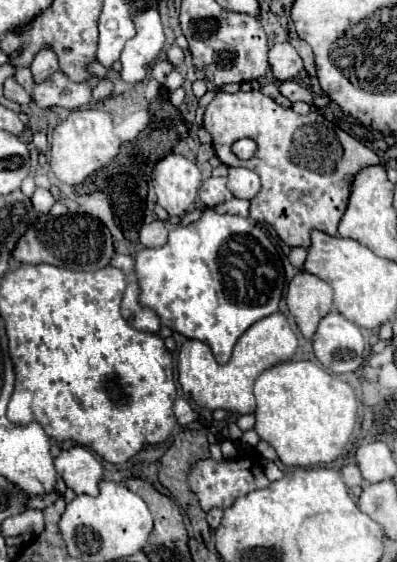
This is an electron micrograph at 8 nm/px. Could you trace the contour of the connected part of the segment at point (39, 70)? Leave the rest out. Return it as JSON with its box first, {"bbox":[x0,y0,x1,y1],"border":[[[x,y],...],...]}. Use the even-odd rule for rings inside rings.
{"bbox":[30,46,58,82],"border":[[[44,46],[44,48],[34,56],[30,70],[32,70],[36,82],[42,82],[42,80],[46,80],[48,76],[52,76],[52,74],[58,70],[56,52],[54,52],[50,46]]]}

